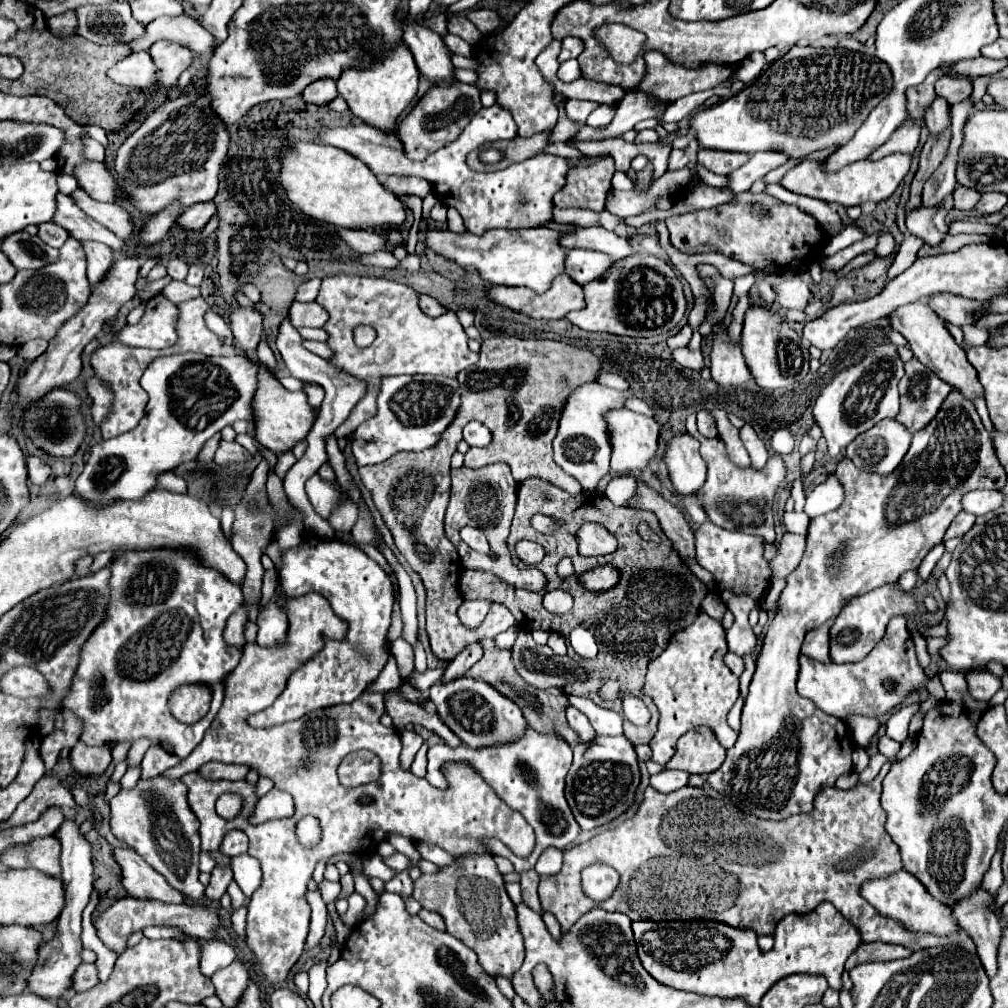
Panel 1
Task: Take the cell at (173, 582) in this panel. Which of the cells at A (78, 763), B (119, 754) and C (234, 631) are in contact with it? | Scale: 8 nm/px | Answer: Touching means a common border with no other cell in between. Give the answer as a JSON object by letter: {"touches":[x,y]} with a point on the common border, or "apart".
{"A":{"touches":[94,745]},"B":{"touches":[122,742]},"C":{"touches":[226,625]}}

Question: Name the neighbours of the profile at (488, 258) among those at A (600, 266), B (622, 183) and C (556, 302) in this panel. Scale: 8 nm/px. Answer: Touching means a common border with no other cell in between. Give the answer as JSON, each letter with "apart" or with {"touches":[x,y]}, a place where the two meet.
{"A":{"touches":[563,261]},"B":"apart","C":{"touches":[528,287]}}

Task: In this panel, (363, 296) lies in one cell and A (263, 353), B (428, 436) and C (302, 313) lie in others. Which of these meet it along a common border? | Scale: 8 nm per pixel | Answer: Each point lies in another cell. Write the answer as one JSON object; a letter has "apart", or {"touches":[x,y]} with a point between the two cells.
{"A":"apart","B":{"touches":[397,375]},"C":{"touches":[324,310]}}

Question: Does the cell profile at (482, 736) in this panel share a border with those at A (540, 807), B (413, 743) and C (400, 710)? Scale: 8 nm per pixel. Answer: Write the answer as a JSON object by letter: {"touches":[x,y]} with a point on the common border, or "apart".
{"A":{"touches":[495,744]},"B":"apart","C":{"touches":[447,726]}}

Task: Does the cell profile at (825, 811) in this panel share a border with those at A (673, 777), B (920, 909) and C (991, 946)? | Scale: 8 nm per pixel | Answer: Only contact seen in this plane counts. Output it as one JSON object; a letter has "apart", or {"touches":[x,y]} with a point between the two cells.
{"A":{"touches":[666,792]},"B":{"touches":[893,918]},"C":{"touches":[970,938]}}

